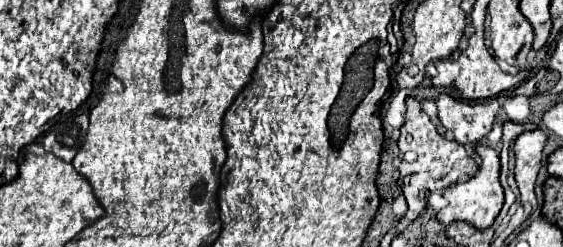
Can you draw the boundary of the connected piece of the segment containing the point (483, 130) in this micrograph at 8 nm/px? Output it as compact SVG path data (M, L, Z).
M439 94L435 104L441 124L459 144L477 144L487 136L499 110L499 98L487 102L459 102L449 94Z

